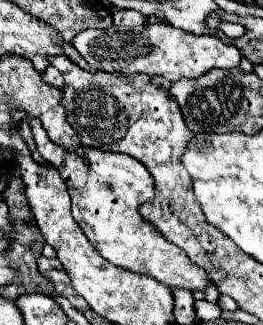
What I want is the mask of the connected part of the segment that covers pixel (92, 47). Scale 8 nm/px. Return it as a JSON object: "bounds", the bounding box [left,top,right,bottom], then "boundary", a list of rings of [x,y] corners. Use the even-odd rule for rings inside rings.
{"bounds":[72,23,240,81],"boundary":[[[152,23],[148,27],[140,25],[136,29],[116,29],[114,25],[110,29],[86,29],[72,39],[72,45],[90,65],[100,63],[102,71],[122,77],[146,73],[168,81],[178,81],[182,77],[196,79],[214,67],[234,69],[240,65],[240,51],[236,47],[222,43],[214,35],[198,37],[168,23]]]}

